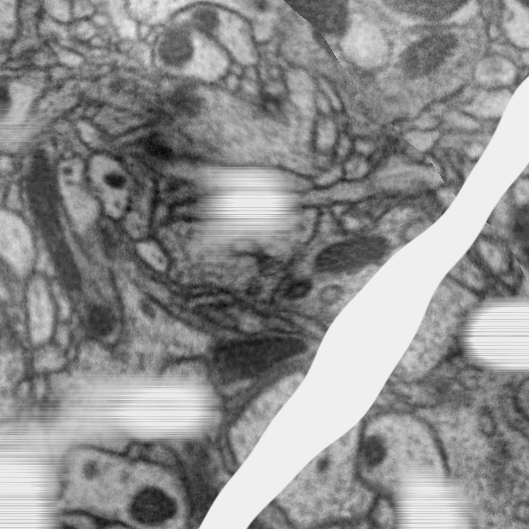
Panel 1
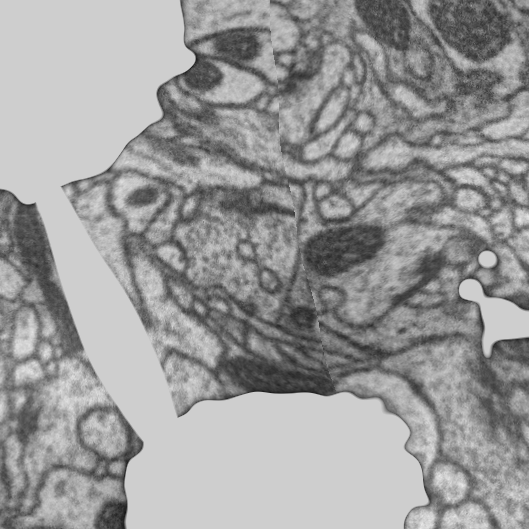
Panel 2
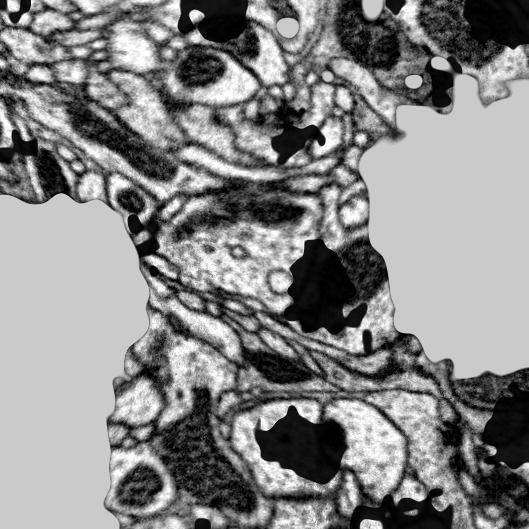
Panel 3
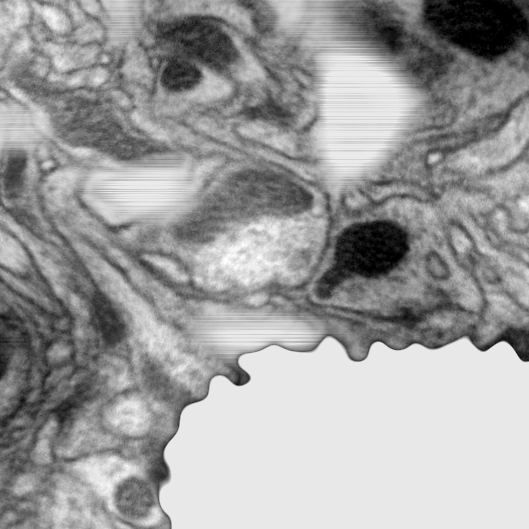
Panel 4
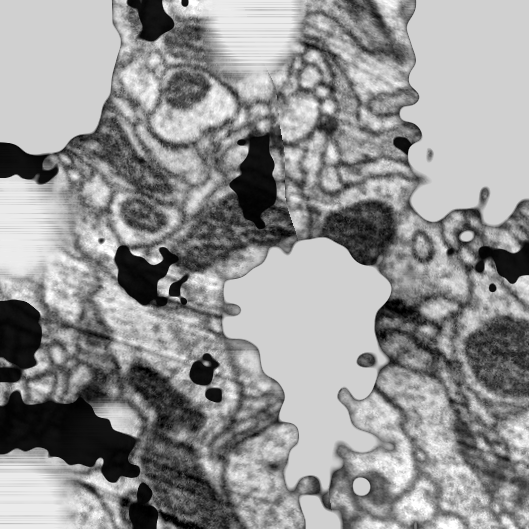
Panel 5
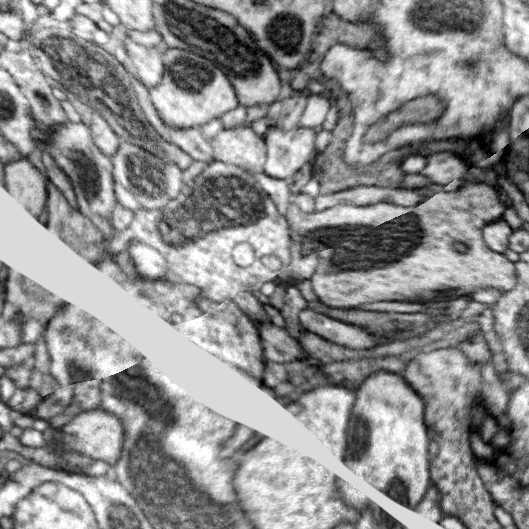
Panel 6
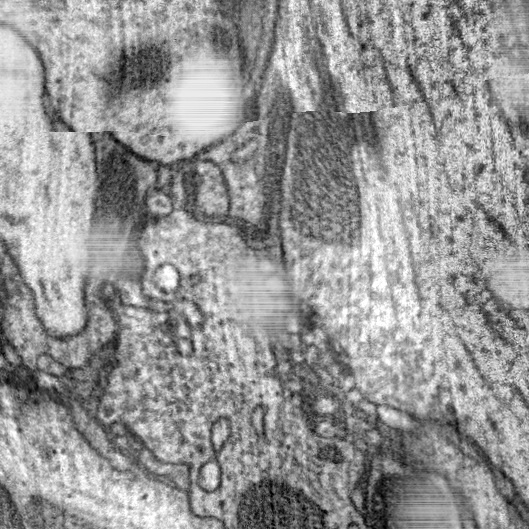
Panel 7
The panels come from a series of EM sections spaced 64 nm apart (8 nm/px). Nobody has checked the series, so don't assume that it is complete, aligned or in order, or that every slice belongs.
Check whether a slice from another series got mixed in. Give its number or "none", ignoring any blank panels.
7

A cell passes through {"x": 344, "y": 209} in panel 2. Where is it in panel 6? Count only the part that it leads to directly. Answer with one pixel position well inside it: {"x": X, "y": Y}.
{"x": 306, "y": 202}

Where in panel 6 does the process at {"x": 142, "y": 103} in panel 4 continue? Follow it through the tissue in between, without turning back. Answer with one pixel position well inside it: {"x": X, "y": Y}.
{"x": 193, "y": 142}

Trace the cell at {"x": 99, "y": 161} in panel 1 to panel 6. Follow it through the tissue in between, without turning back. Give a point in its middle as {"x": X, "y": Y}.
{"x": 141, "y": 178}

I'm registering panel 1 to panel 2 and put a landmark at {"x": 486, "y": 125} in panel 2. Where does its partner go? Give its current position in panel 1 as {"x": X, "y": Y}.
{"x": 440, "y": 102}

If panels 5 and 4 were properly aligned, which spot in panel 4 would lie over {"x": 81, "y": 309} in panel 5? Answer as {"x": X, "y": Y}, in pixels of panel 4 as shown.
{"x": 93, "y": 303}

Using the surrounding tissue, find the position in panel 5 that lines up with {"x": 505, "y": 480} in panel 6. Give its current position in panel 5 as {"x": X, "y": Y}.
{"x": 506, "y": 486}

